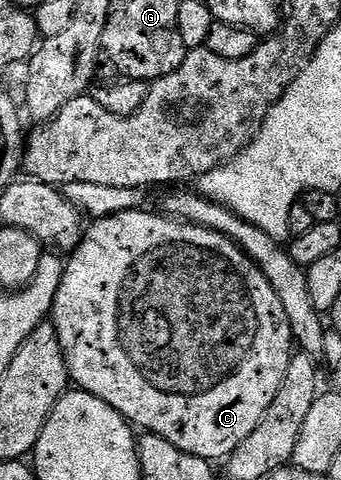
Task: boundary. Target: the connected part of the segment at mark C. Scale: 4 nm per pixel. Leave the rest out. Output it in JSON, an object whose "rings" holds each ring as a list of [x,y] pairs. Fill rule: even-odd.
{"rings":[[[145,207],[124,209],[110,217],[96,218],[90,224],[93,226],[84,230],[77,248],[68,254],[65,261],[63,283],[59,283],[59,291],[55,295],[51,323],[63,347],[69,380],[80,392],[103,399],[103,403],[115,407],[115,411],[119,411],[119,415],[123,415],[130,425],[145,433],[159,435],[167,439],[167,443],[175,443],[179,451],[187,451],[187,455],[195,455],[210,463],[221,463],[231,456],[239,443],[243,443],[243,439],[247,439],[247,435],[251,435],[251,431],[255,431],[255,427],[261,425],[271,407],[287,375],[287,363],[295,352],[291,323],[287,323],[283,303],[279,303],[279,295],[271,291],[271,283],[267,283],[260,265],[245,254],[240,245],[222,233],[199,225],[186,225],[175,217],[160,212],[148,213],[147,210]]]}

